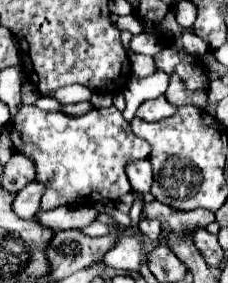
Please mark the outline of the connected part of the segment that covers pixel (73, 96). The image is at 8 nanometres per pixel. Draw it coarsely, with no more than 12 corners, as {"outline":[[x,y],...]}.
{"outline":[[82,85],[60,87],[52,97],[60,103],[88,101],[94,93]]}

